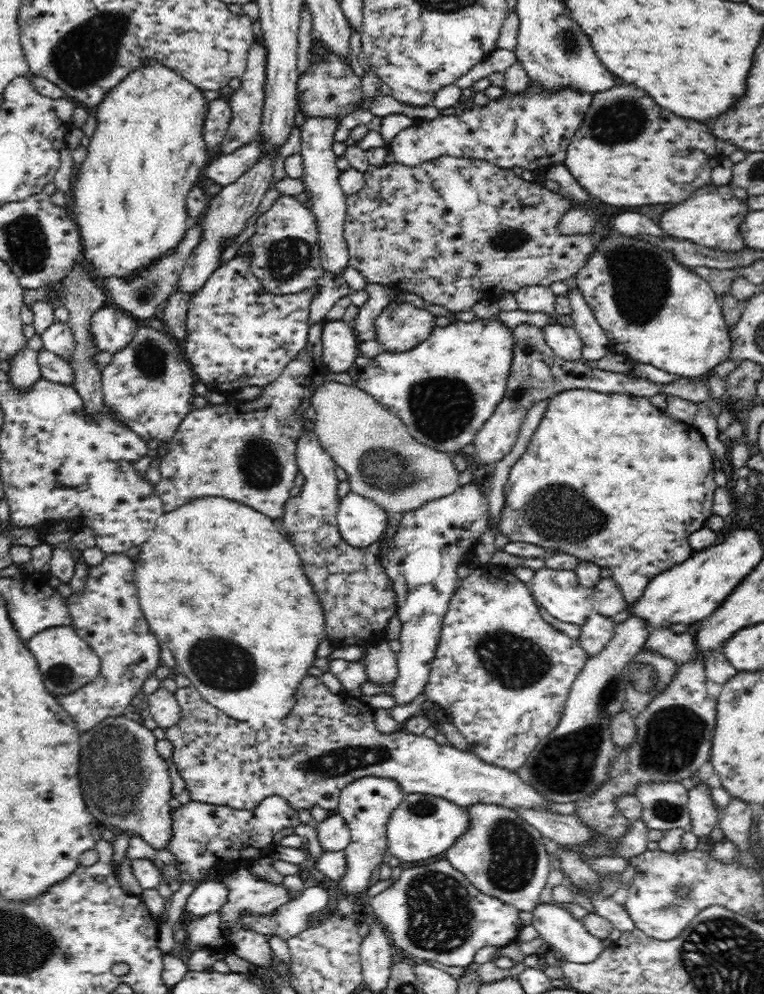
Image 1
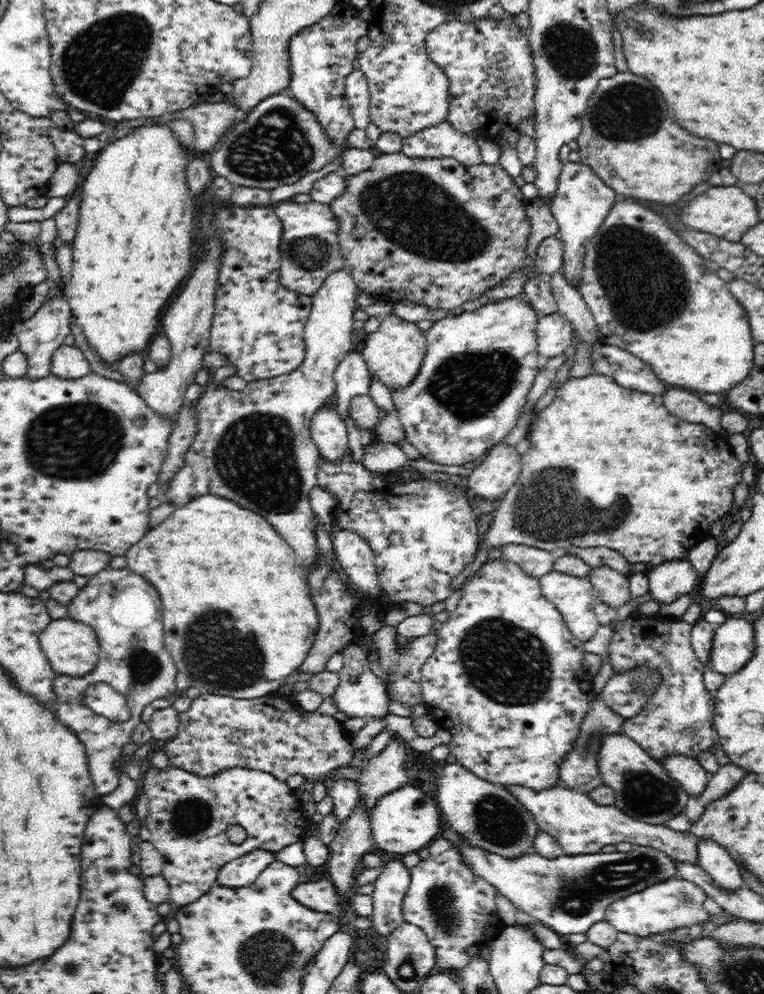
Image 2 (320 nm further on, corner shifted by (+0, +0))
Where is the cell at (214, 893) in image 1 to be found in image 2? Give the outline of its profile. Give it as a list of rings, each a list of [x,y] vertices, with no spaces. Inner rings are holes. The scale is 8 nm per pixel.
[[[256,848],[227,862],[218,873],[217,883],[222,886],[246,886],[258,878],[264,867],[277,860],[276,852]]]

